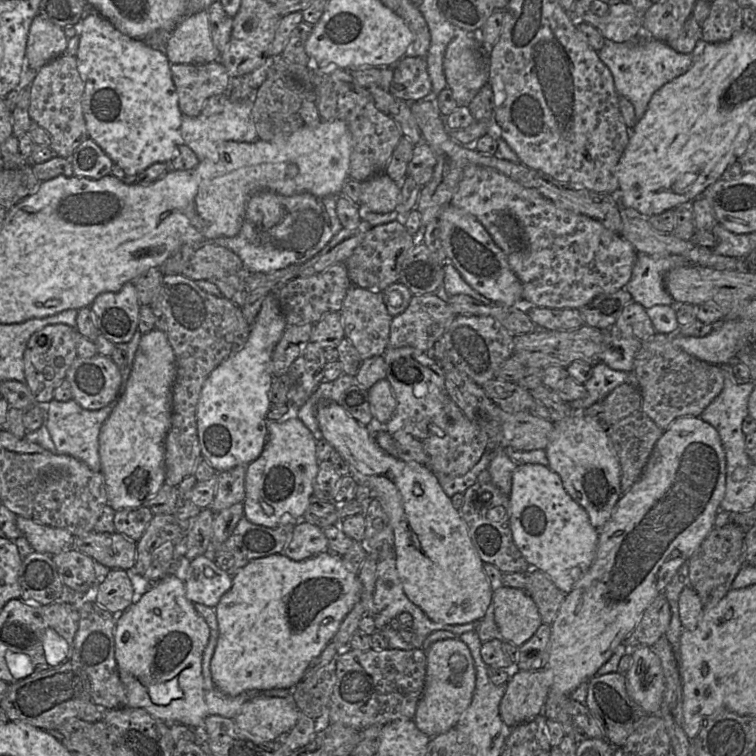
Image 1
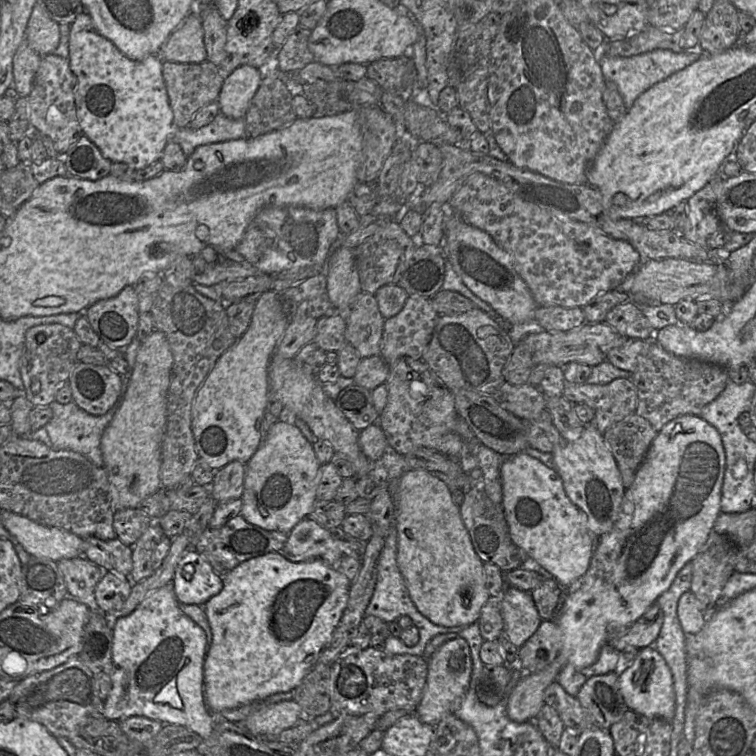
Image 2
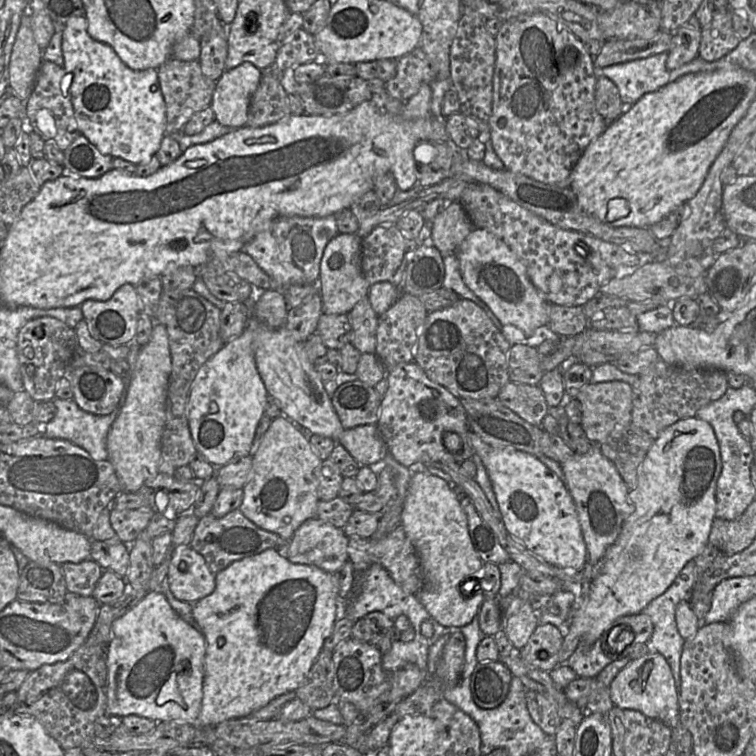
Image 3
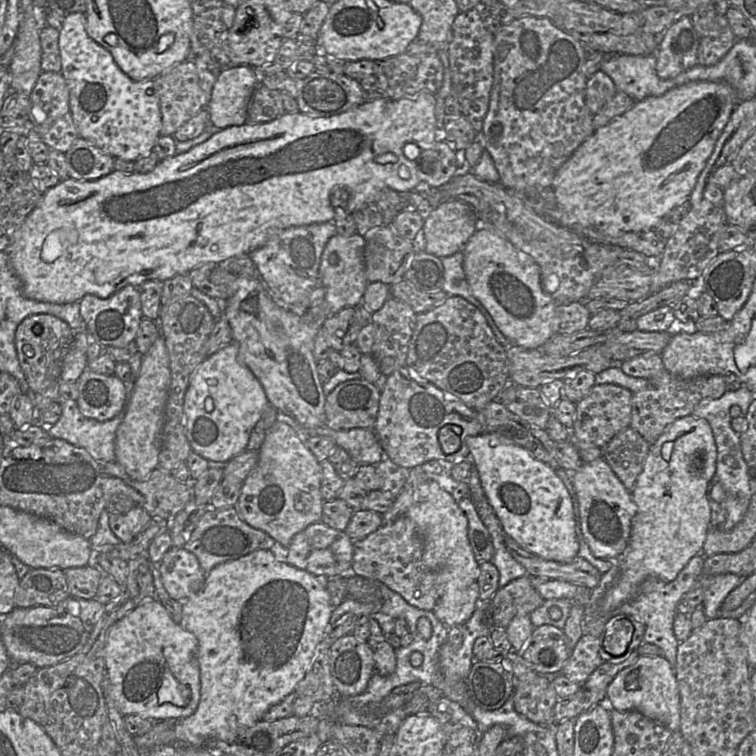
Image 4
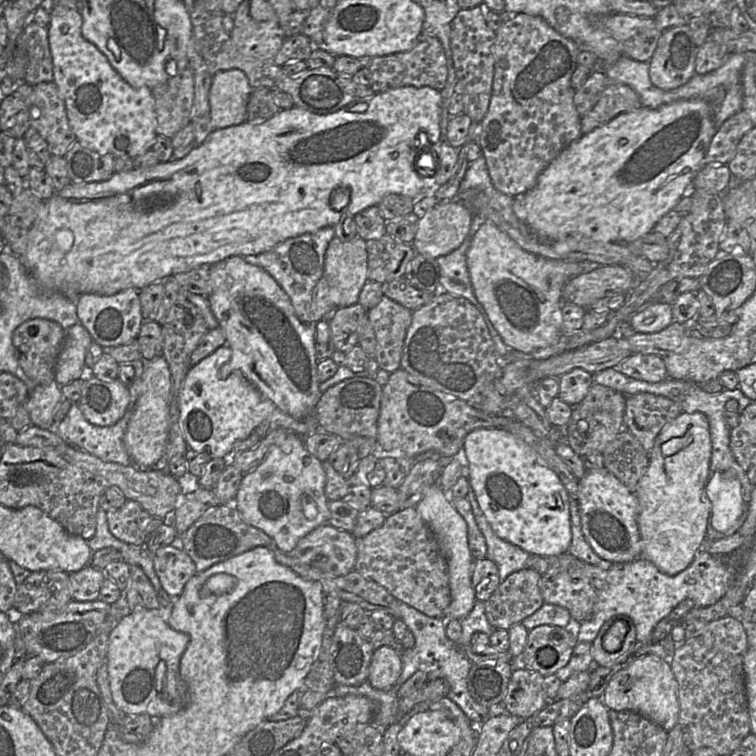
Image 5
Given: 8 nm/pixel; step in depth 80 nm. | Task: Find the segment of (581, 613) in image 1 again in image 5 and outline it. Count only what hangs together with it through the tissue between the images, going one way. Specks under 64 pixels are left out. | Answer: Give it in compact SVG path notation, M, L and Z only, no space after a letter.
M682 412L657 436L649 464L638 483L638 527L642 554L661 572L674 576L685 570L706 538L708 509L702 501L710 469L712 443L709 422L702 412Z

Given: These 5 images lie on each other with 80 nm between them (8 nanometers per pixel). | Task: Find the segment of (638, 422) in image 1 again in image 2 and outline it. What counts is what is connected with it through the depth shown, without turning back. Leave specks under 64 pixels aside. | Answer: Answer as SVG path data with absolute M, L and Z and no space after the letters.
M636 413L617 422L603 434L625 489L634 482L636 472L657 434L650 422Z

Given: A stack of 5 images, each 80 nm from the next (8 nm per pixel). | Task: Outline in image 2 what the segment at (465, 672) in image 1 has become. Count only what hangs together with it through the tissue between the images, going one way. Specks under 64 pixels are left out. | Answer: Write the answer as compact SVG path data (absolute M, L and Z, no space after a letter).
M461 637L447 641L428 660L428 675L423 697L415 714L425 724L433 727L448 714L454 713L470 686L472 658L467 641Z

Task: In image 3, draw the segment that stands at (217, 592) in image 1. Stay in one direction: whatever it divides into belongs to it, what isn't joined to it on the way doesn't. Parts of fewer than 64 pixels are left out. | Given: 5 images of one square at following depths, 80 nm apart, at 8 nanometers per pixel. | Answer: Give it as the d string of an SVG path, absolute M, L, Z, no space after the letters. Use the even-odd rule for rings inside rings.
M190 545L178 546L171 556L167 582L178 600L194 604L215 590L215 575L204 557ZM181 562L187 564L185 571L179 569Z

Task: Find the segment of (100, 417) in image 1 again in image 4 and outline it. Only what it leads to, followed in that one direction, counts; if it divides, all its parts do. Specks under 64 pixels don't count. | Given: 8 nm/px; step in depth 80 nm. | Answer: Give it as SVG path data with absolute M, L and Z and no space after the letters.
M138 351L129 361L131 368L131 378L126 382L126 399L122 411L114 418L106 421L97 421L95 419L85 417L79 410L75 400L62 401L62 414L60 419L51 427L45 428L50 438L63 439L72 445L85 449L93 458L106 462L116 461L115 456L115 438L118 426L123 421L129 404L132 399L134 385L139 376L140 367L142 364L142 354Z

